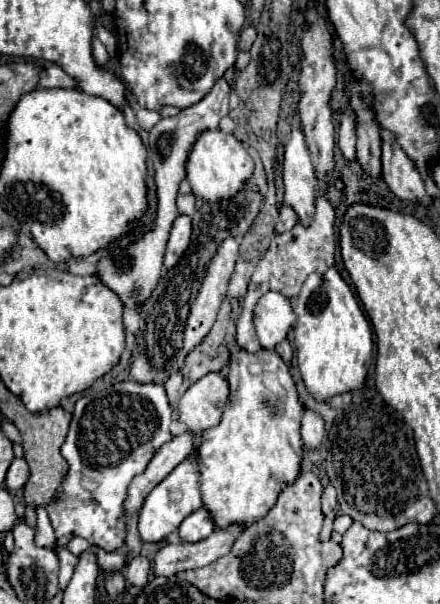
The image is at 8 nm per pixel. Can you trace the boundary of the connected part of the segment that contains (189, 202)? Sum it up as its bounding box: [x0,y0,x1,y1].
[177,193,197,215]

